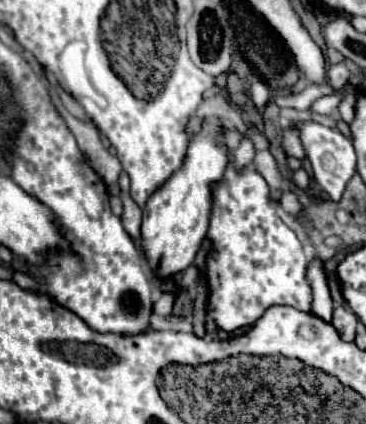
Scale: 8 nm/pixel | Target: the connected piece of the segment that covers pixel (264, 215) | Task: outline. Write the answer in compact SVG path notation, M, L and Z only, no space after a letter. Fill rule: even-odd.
M229 152L229 164L223 180L211 186L211 222L207 238L211 250L207 254L207 316L215 320L225 332L235 332L245 326L253 326L263 312L275 304L293 306L297 310L311 310L311 286L307 284L307 260L297 234L277 216L277 202L269 196L269 186L265 178L251 168L237 168L233 164L233 154Z

